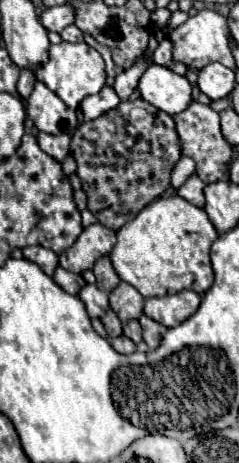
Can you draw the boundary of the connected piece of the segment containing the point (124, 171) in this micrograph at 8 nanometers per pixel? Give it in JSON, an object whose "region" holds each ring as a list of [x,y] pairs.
{"region":[[[136,99],[122,101],[102,117],[82,123],[72,135],[70,151],[88,195],[88,209],[102,225],[118,231],[170,187],[170,171],[180,159],[180,141],[168,113]]]}

